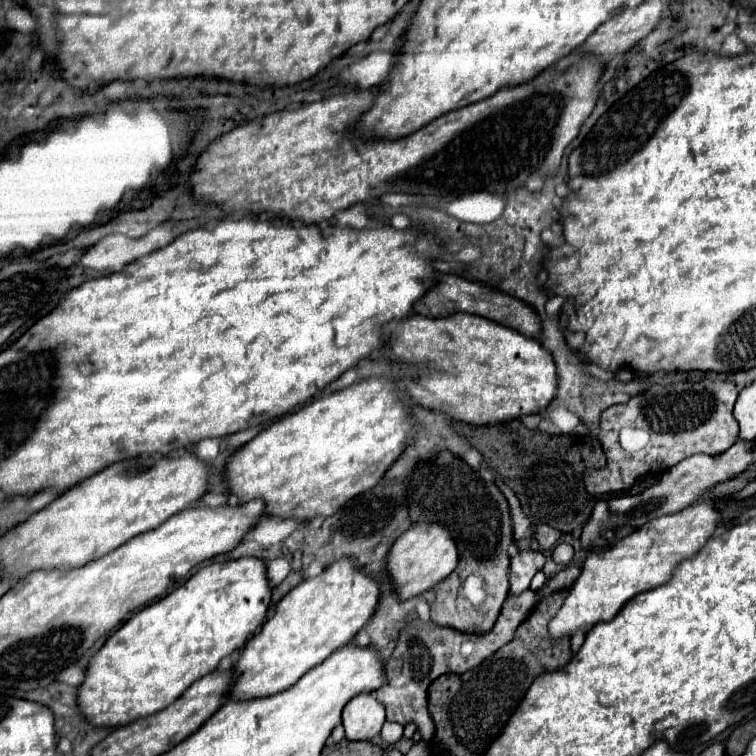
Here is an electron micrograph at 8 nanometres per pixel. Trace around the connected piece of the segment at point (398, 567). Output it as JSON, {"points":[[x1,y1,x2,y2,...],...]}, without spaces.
{"points":[[439,523,415,525,407,529,389,549,387,553,387,575,393,581,393,591,399,601,413,599,429,589,433,589,439,581,443,581,457,565,457,547,449,535,449,531]]}

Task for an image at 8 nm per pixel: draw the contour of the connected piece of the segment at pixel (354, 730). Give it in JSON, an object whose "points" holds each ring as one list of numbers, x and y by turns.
{"points":[[371,693,353,697,343,709,345,735,351,741,369,741,385,723,385,707]]}

